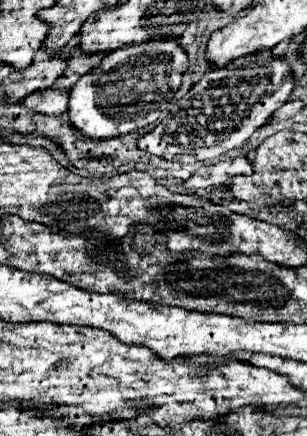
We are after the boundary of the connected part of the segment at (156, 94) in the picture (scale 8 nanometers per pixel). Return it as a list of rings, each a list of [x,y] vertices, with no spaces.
[[[177,40],[117,48],[117,52],[109,52],[93,72],[81,76],[73,86],[67,108],[69,122],[93,140],[137,132],[161,118],[161,110],[173,100],[187,68],[189,58]]]

